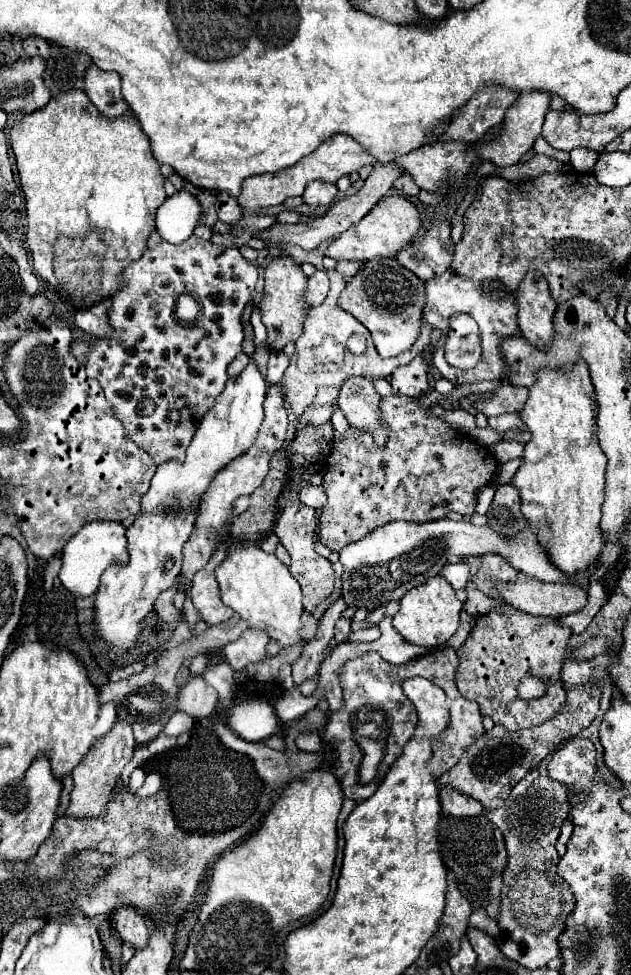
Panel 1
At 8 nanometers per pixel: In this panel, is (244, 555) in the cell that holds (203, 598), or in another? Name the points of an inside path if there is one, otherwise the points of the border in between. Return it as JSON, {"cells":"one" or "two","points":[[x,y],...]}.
{"cells":"two","points":[[230,544],[228,557],[222,564],[217,565],[215,577],[218,581],[224,604],[227,604],[235,612],[235,615]]}

